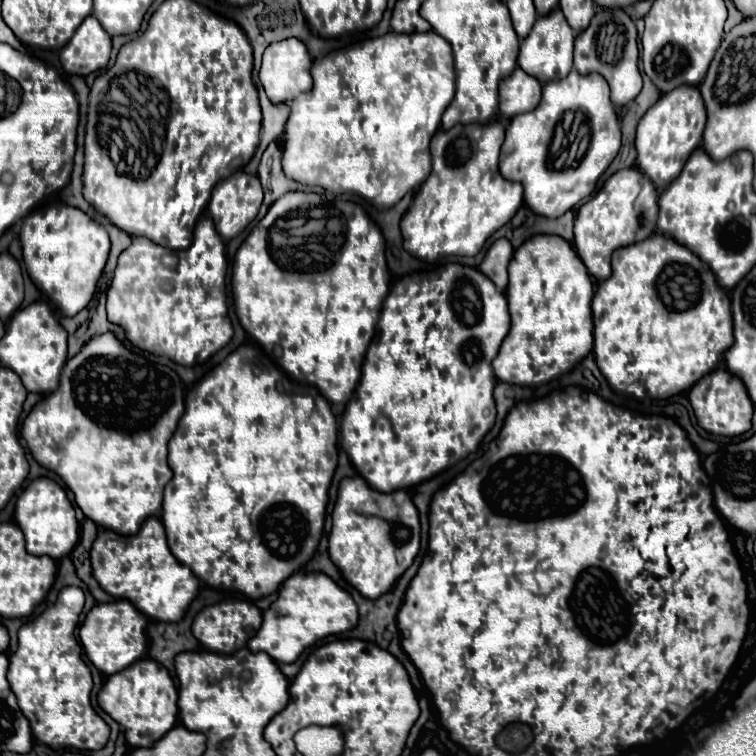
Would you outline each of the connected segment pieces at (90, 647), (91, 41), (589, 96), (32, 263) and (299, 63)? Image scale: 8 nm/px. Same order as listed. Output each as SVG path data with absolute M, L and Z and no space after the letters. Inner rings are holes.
M128 600L96 604L80 626L80 642L88 660L104 674L116 674L146 654L146 616Z
M88 16L74 32L72 40L60 50L62 68L68 74L88 76L104 68L110 60L112 38L94 16Z
M572 70L566 78L548 82L544 86L542 102L536 110L514 116L506 128L506 140L500 150L500 172L506 180L516 180L524 186L526 206L540 216L558 218L594 188L602 172L610 166L620 150L620 124L610 102L608 82L600 74L582 76Z
M50 206L24 218L20 232L24 264L28 276L64 316L76 316L94 296L96 282L102 276L110 252L110 240L104 226L72 206Z
M300 40L270 44L262 56L258 78L272 102L286 102L312 88L312 58Z

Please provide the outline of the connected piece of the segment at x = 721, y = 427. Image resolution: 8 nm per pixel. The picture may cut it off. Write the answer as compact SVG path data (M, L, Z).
M714 370L704 380L696 382L688 394L688 400L694 408L698 424L710 432L710 434L720 434L720 436L740 436L750 430L750 420L754 412L754 404L744 388L744 382L728 372L728 370Z

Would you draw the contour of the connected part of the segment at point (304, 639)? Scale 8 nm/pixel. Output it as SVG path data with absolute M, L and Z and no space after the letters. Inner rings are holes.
M292 574L280 588L278 600L264 612L260 632L248 642L252 652L268 652L276 662L290 664L300 652L314 642L352 630L358 624L358 608L348 592L336 586L336 582L324 574Z

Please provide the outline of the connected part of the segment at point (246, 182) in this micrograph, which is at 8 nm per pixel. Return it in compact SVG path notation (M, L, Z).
M236 172L216 184L208 202L208 212L218 234L224 240L240 234L258 214L262 204L262 186L258 176Z

